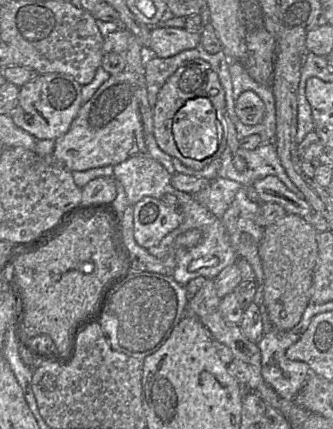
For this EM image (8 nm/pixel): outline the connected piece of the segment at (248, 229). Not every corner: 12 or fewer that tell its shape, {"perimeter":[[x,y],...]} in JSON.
{"perimeter":[[241,186],[221,217],[239,258],[252,266],[254,302],[264,303],[264,270],[258,246],[264,228],[260,204]]}

